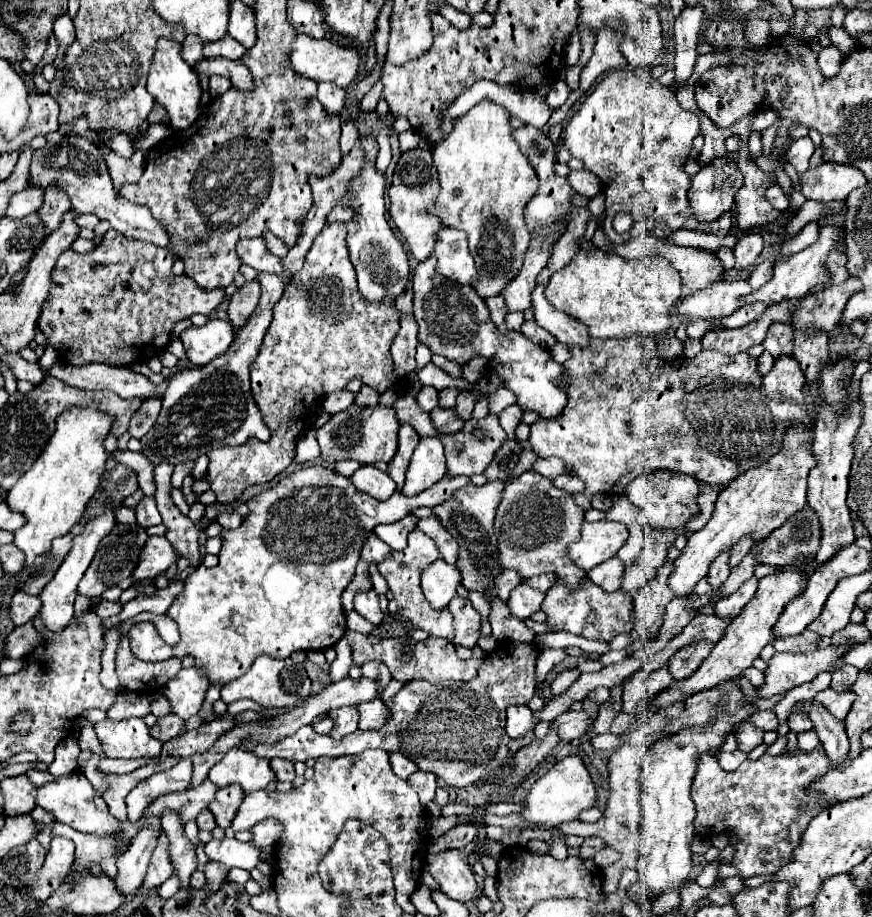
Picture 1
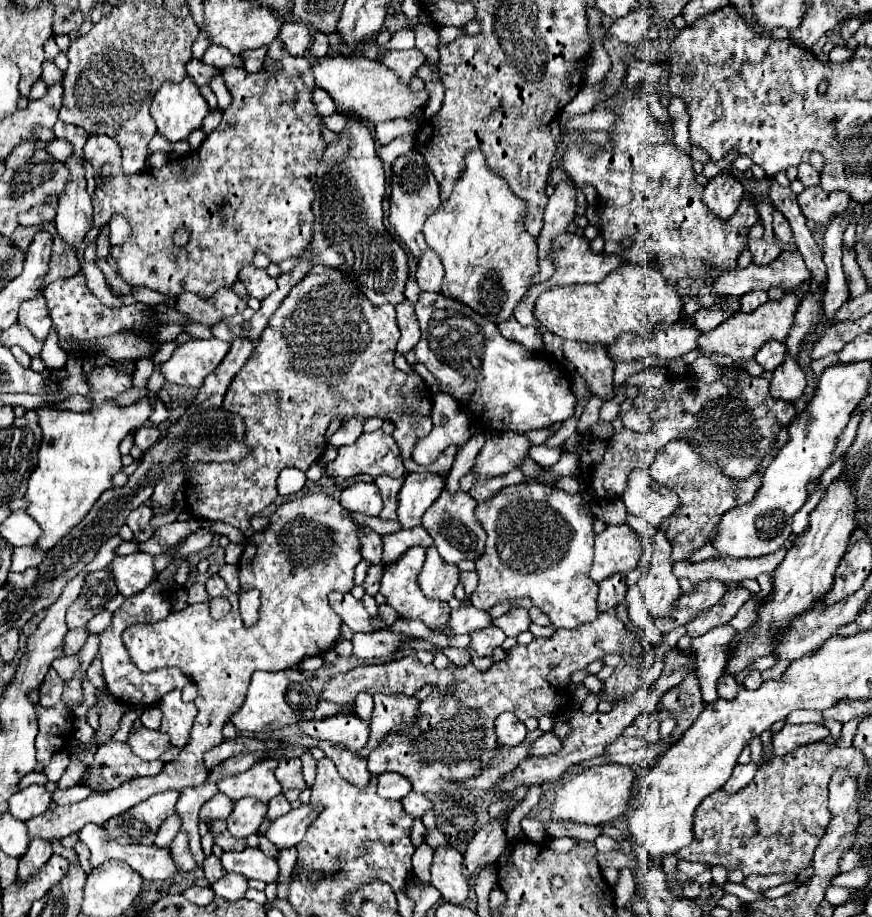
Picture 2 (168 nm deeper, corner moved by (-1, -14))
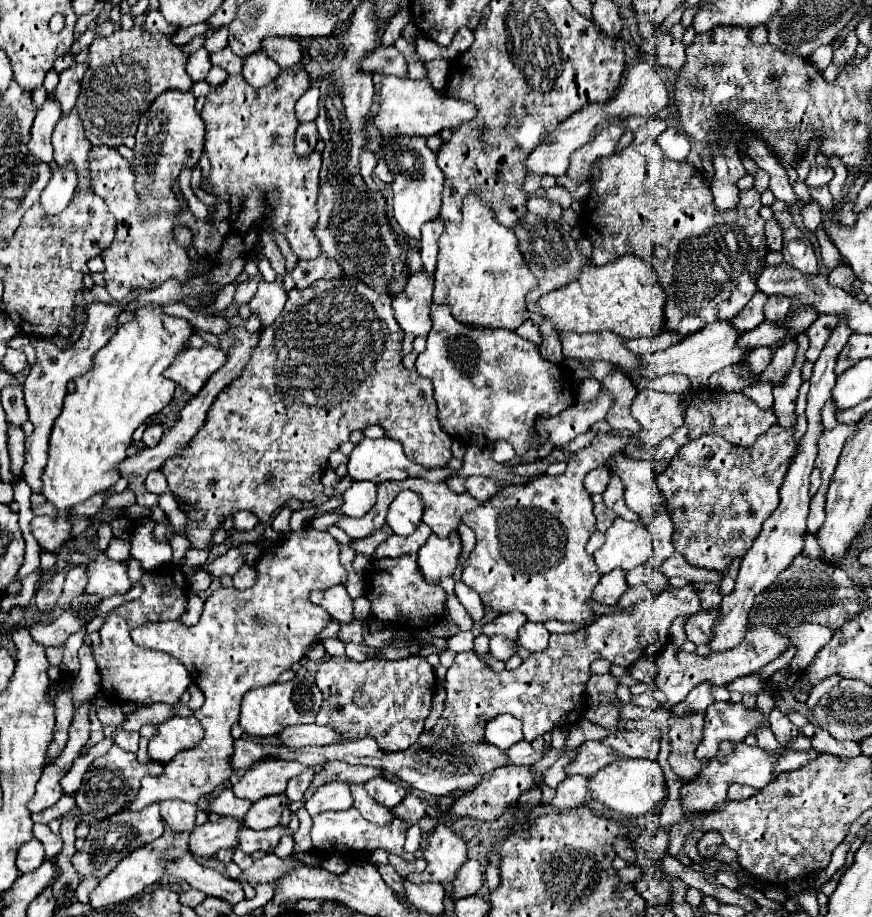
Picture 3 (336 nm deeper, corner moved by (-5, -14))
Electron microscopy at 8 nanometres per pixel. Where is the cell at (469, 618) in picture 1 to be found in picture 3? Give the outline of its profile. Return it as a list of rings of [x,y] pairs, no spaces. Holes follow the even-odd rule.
[[[491,636],[491,646],[489,646],[489,654],[497,660],[507,662],[511,658],[511,654],[515,654],[515,642],[505,638],[505,636]]]

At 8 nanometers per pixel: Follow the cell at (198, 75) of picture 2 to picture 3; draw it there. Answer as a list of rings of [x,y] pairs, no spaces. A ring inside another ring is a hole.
[[[197,50],[195,54],[189,56],[187,60],[187,74],[191,76],[193,82],[199,82],[199,80],[205,80],[207,78],[207,72],[211,68],[211,62],[209,62],[209,54],[201,50]]]

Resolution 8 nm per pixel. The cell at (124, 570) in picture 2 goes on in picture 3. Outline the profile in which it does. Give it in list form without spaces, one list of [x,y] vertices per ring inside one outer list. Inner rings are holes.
[[[99,554],[93,564],[87,566],[87,592],[107,598],[113,594],[125,594],[131,588],[129,566],[121,560],[111,560],[107,554]]]

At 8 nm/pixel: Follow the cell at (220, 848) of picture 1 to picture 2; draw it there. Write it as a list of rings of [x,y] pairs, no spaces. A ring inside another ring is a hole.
[[[247,848],[243,852],[225,852],[221,856],[223,868],[227,872],[239,872],[247,878],[261,882],[279,882],[279,864],[275,858],[265,856],[259,848]]]

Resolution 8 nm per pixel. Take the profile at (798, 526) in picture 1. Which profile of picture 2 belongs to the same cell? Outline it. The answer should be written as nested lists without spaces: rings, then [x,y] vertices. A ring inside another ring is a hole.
[[[785,548],[767,554],[767,556],[759,556],[759,558],[711,558],[705,562],[685,562],[685,564],[677,564],[677,576],[685,576],[689,578],[693,584],[699,584],[703,580],[723,580],[723,584],[727,582],[741,582],[745,578],[757,578],[761,572],[773,572],[783,556],[785,556]]]

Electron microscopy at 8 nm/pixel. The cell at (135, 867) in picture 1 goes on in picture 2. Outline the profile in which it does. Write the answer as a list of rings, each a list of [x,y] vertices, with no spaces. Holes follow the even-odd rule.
[[[173,812],[173,816],[169,816],[163,824],[161,824],[161,828],[159,828],[159,832],[157,832],[157,836],[155,836],[155,846],[169,846],[171,844],[171,840],[177,836],[177,832],[179,832],[181,828],[179,828],[179,816],[175,816],[175,812]]]

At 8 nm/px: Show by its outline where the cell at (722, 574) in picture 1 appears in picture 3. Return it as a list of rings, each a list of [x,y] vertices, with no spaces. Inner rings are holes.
[[[695,584],[683,588],[665,588],[655,600],[638,602],[625,612],[609,612],[571,634],[551,634],[549,646],[531,652],[529,658],[515,670],[493,672],[473,652],[459,652],[445,676],[445,710],[437,720],[433,734],[451,742],[483,742],[483,728],[499,714],[513,714],[524,723],[523,738],[533,742],[539,734],[551,732],[557,726],[573,724],[583,716],[585,684],[589,680],[589,666],[597,658],[605,658],[623,668],[645,655],[645,648],[659,641],[659,632],[667,630],[677,616],[695,614],[701,608]]]

